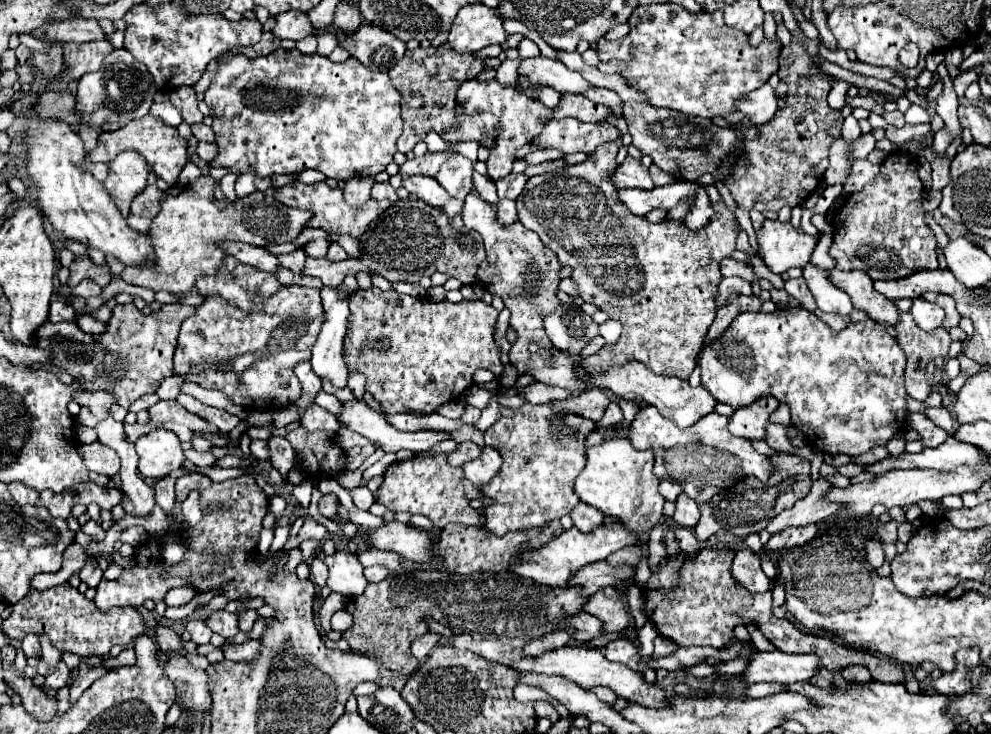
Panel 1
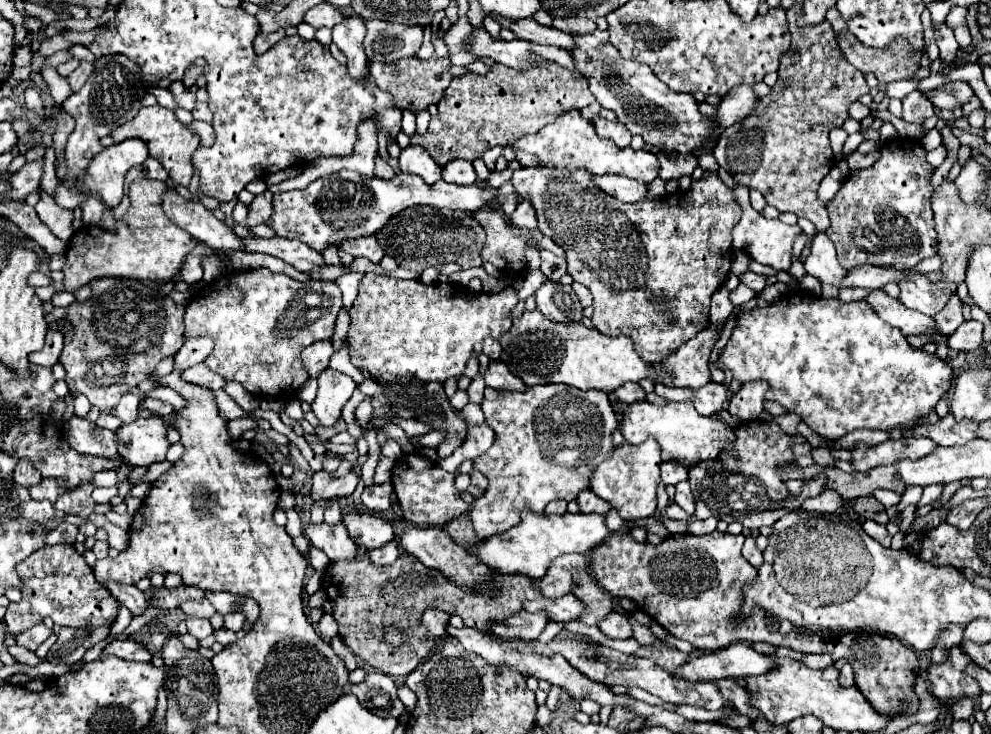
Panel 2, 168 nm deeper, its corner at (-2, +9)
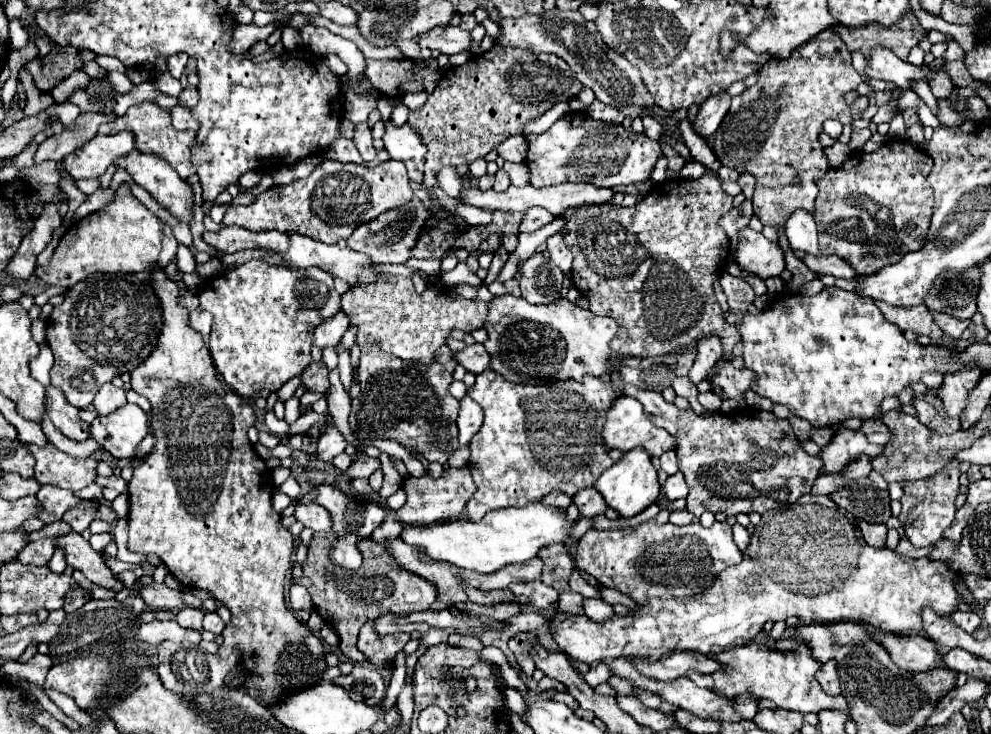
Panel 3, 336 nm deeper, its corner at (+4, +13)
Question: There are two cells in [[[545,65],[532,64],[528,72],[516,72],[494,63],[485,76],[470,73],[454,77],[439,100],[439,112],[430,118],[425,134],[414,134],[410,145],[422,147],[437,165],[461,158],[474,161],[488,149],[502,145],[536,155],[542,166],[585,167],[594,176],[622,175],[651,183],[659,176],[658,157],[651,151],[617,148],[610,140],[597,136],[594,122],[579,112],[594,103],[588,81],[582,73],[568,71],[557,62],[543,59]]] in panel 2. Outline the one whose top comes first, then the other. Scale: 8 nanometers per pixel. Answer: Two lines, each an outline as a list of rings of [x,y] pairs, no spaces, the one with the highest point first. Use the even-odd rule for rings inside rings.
[[[554,61],[542,62],[545,65],[541,67],[534,62],[528,72],[516,72],[495,62],[485,76],[470,73],[454,77],[439,100],[437,116],[430,118],[427,132],[410,137],[410,145],[425,149],[440,166],[457,158],[472,162],[495,145],[511,146],[521,137],[537,133],[562,113],[594,103],[582,73],[568,71]]]
[[[579,110],[562,113],[555,121],[549,123],[529,136],[521,137],[510,146],[513,150],[536,155],[542,166],[566,167],[574,170],[585,167],[594,176],[622,175],[639,182],[651,183],[659,176],[660,164],[658,157],[651,151],[617,148],[610,140],[597,136],[594,122],[587,121]]]

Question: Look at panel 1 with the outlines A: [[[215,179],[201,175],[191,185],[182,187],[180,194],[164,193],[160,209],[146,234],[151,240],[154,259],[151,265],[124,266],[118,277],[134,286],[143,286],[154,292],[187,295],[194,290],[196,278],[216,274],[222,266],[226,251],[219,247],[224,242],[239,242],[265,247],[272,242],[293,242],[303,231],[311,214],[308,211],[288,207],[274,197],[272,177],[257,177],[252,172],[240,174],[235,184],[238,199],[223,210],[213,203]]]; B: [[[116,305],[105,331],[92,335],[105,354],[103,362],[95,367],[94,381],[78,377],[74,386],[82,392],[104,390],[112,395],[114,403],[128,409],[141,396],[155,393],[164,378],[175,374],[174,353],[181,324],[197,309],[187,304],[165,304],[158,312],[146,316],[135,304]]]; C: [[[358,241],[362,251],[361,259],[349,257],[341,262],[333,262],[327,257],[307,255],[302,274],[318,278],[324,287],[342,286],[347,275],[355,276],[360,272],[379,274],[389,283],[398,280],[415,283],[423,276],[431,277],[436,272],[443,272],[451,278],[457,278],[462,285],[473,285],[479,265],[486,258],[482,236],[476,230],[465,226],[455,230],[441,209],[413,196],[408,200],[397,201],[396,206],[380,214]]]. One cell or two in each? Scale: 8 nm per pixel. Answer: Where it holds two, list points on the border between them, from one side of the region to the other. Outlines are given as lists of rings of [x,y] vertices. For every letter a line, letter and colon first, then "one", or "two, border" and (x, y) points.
A: two, border (272, 187), (256, 190), (238, 198)
B: one
C: one

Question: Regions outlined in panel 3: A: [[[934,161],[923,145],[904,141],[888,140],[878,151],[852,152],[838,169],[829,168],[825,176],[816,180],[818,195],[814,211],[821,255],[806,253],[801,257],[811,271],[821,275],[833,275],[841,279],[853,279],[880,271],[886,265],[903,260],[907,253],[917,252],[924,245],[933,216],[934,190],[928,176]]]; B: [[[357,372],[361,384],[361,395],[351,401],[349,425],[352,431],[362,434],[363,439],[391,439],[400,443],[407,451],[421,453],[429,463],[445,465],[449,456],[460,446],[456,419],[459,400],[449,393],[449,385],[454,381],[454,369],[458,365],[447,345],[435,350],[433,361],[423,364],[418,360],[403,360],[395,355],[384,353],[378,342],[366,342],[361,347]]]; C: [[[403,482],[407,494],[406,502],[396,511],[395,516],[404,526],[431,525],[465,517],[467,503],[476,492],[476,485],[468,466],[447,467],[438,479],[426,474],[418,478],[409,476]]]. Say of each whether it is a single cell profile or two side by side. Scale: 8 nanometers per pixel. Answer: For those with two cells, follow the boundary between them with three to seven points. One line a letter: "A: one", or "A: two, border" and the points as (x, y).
A: two, border (821, 254), (840, 256), (858, 275)
B: one
C: one

